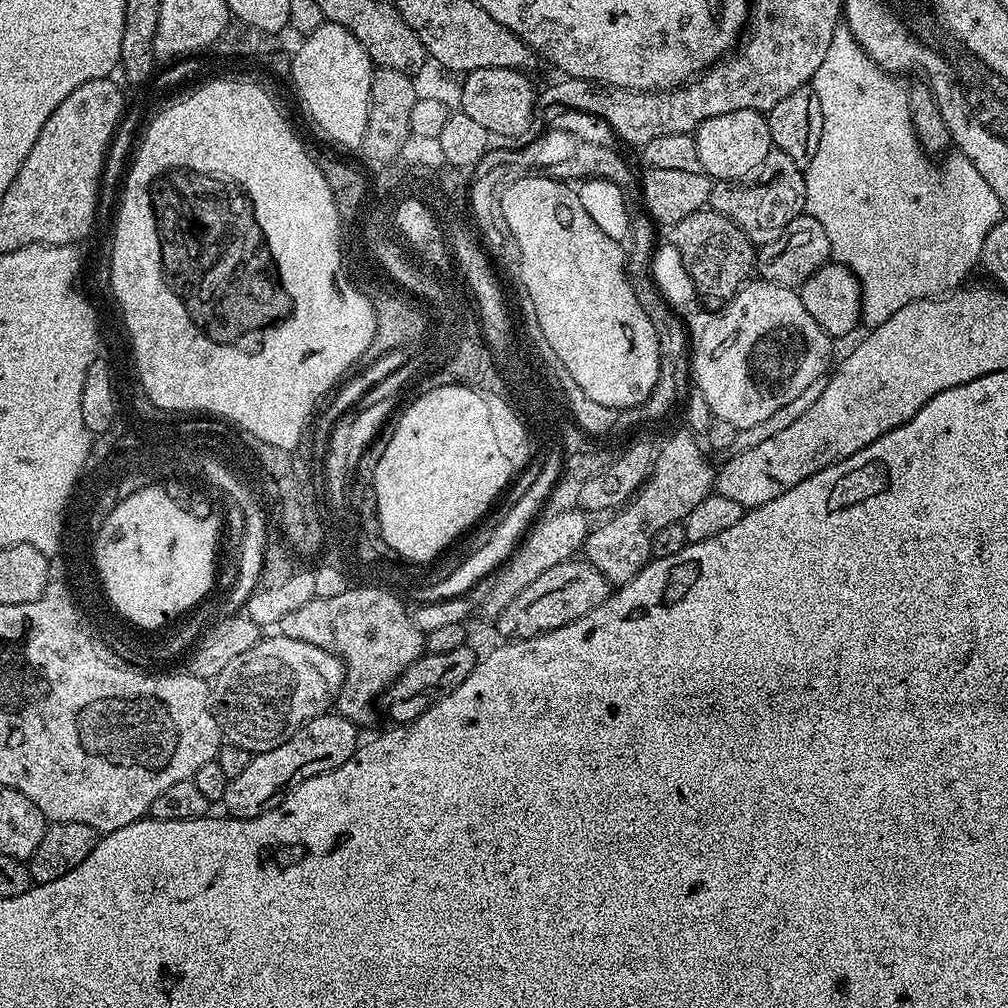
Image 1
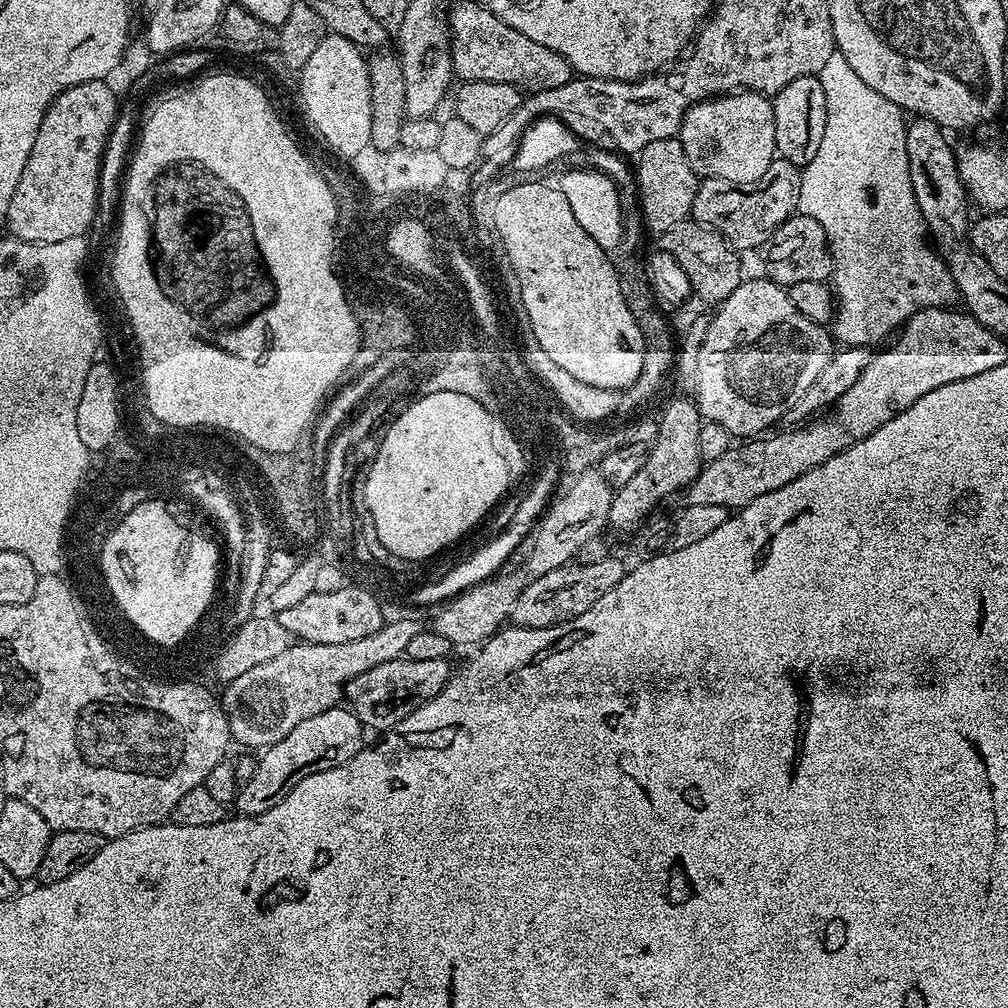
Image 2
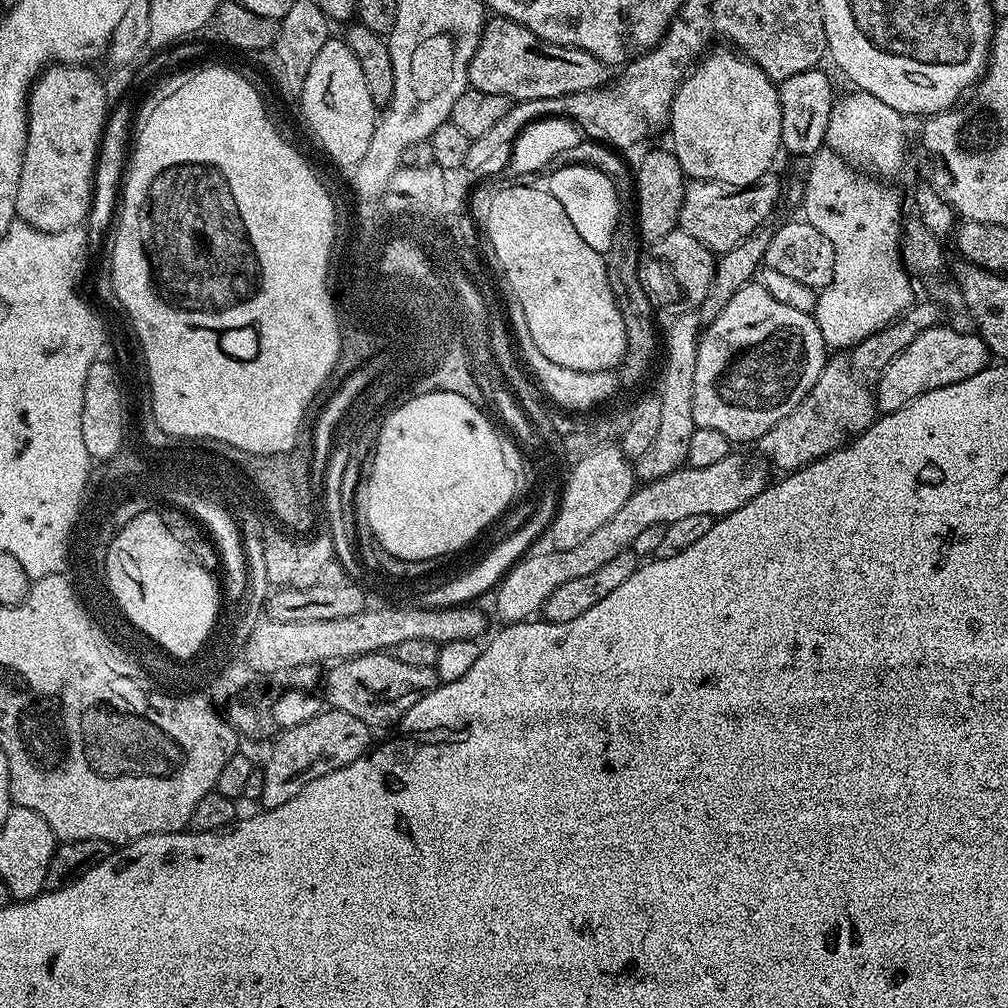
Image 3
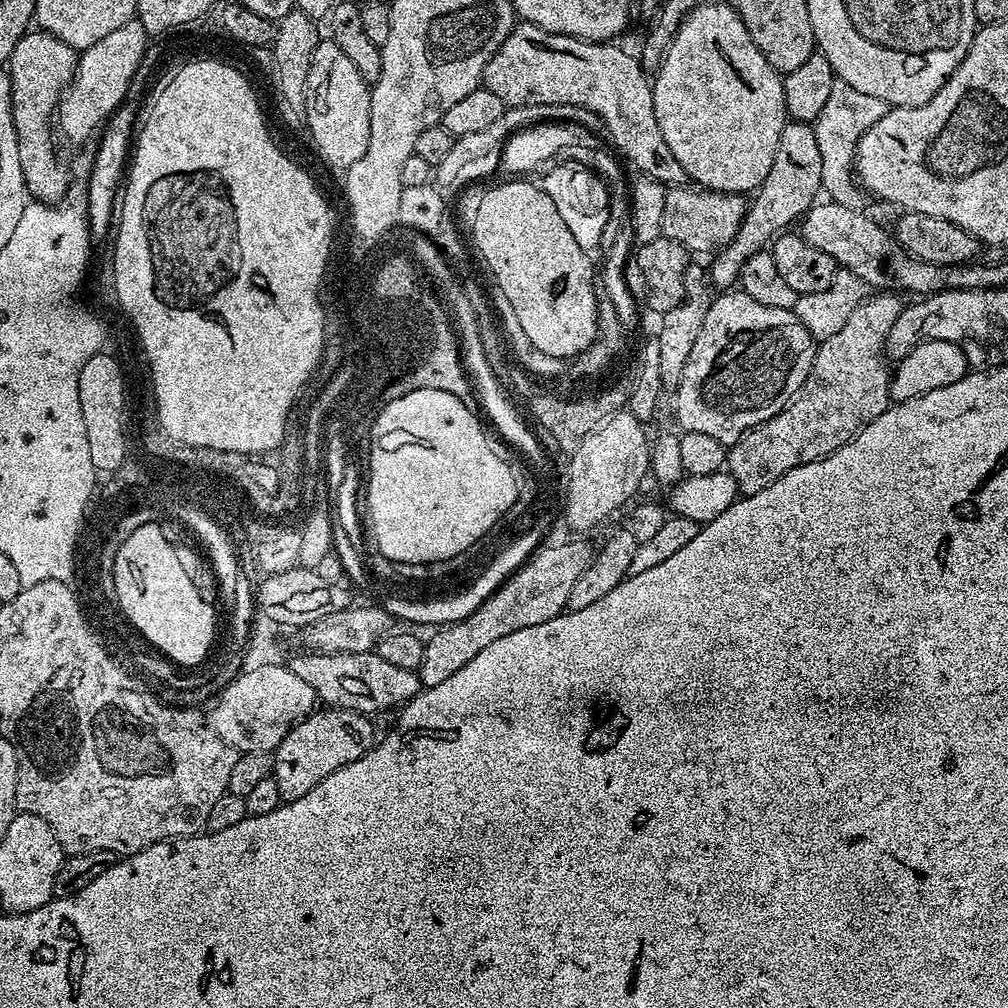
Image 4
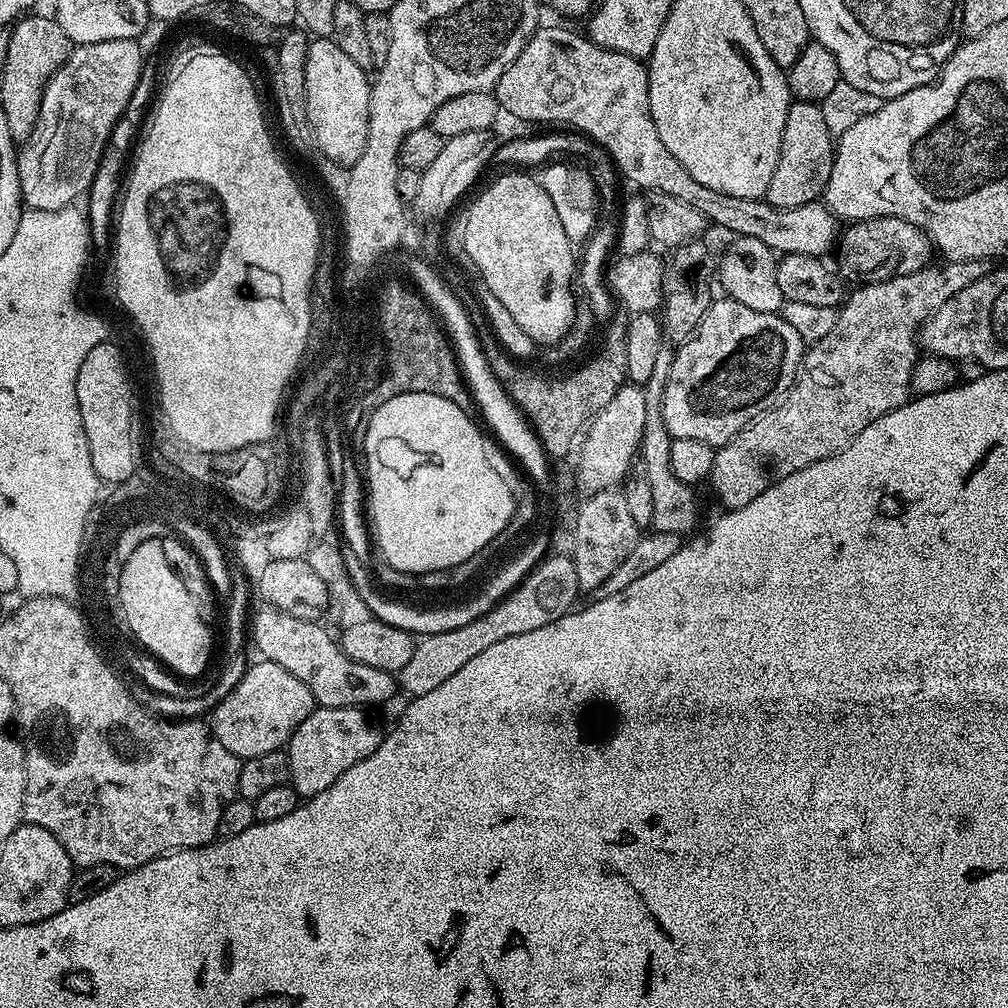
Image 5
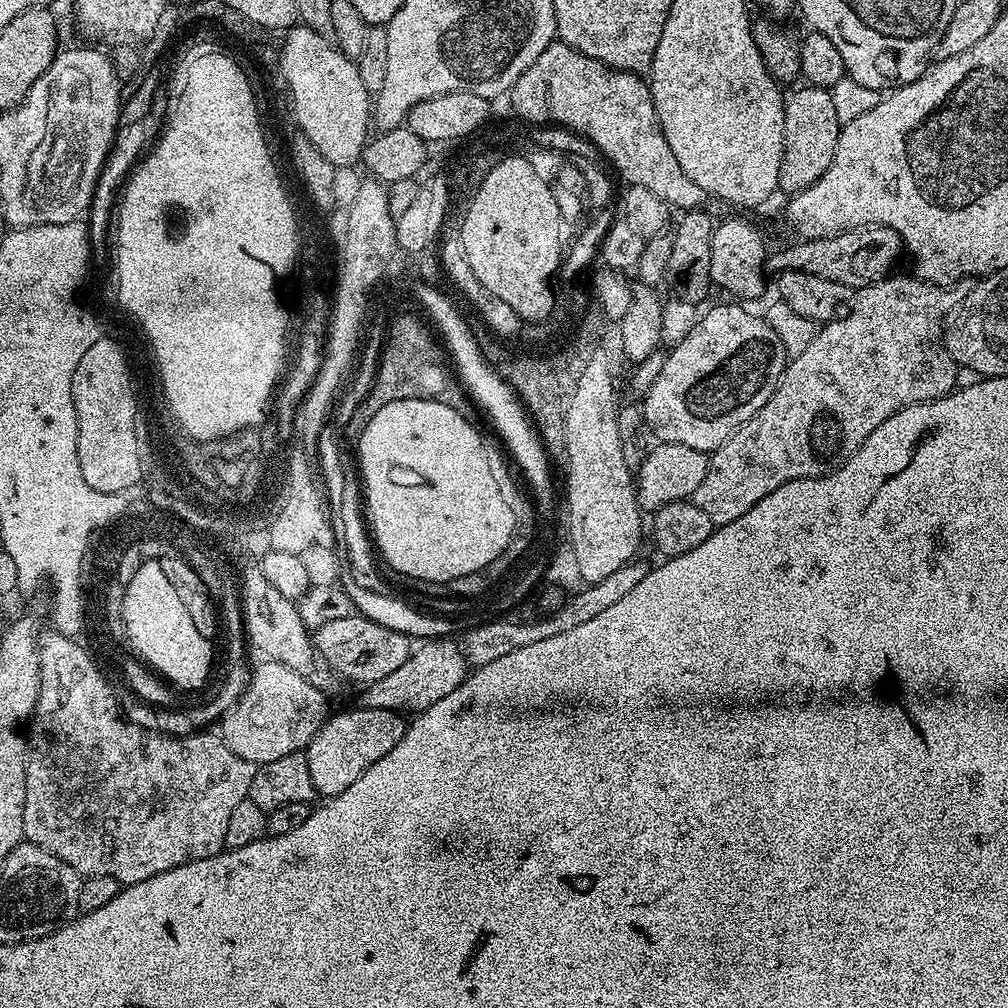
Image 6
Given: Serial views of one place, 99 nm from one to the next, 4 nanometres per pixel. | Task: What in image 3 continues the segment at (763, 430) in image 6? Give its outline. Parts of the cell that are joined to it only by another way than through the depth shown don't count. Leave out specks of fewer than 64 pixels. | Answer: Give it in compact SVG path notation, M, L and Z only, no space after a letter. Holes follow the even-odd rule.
M836 354L825 363L822 374L818 374L818 382L814 382L806 398L802 398L786 418L774 422L774 426L760 436L759 455L773 469L781 468L781 473L794 472L844 447L867 430L877 416L873 389L852 373L847 355Z

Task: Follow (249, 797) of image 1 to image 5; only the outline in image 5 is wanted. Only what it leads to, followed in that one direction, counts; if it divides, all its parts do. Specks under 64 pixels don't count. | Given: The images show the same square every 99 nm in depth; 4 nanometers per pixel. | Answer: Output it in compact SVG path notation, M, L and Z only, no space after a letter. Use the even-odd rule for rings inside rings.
M315 707L312 713L294 730L286 745L288 780L300 798L317 796L322 790L334 786L336 779L350 766L362 762L380 745L382 732L368 721L369 713L362 708Z

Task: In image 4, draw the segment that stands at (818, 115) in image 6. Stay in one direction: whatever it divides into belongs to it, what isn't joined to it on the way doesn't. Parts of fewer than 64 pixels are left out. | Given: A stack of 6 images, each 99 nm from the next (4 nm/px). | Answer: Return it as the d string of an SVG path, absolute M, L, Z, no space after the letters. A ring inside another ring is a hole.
M803 121L785 123L774 163L766 181L757 189L738 234L712 258L714 260L708 268L708 273L715 289L731 289L739 281L742 266L747 258L763 251L774 237L803 217L816 202L817 192L819 194L821 191L821 174L822 159L813 127Z

